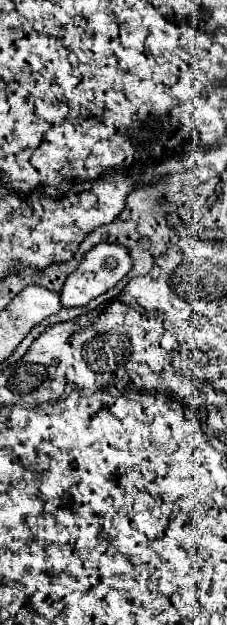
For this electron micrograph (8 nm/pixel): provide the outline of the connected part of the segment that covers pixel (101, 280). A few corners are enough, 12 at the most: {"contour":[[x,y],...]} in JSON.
{"contour":[[98,244],[68,276],[62,306],[86,306],[132,268],[128,248]]}

